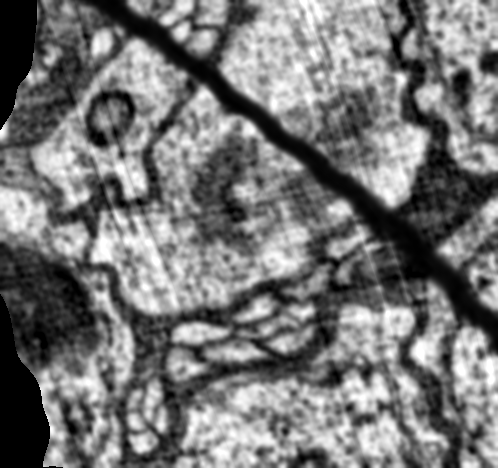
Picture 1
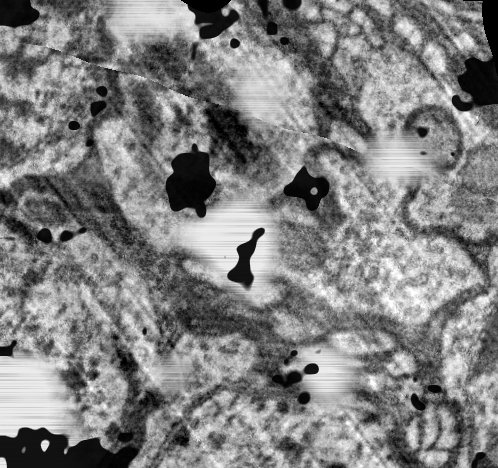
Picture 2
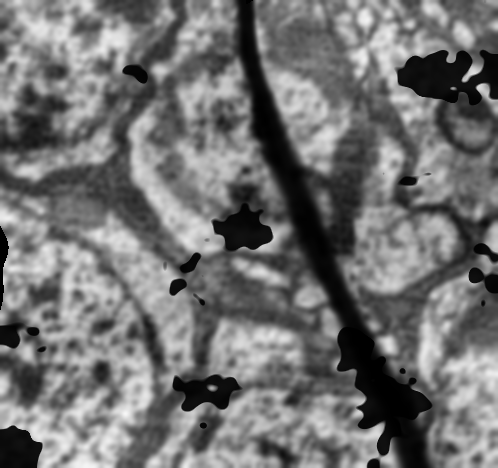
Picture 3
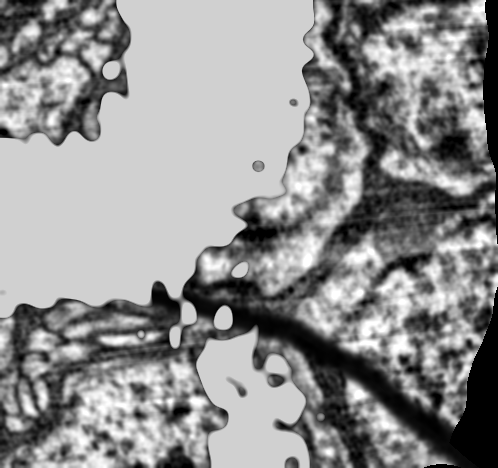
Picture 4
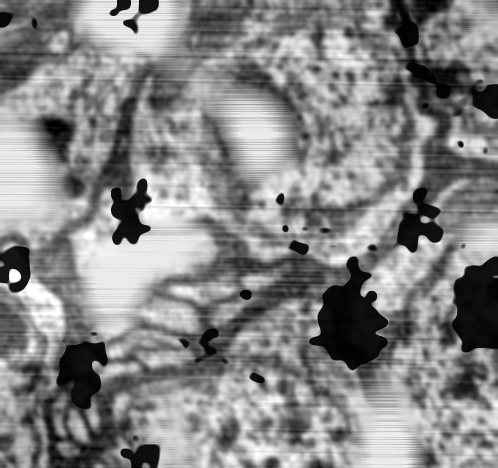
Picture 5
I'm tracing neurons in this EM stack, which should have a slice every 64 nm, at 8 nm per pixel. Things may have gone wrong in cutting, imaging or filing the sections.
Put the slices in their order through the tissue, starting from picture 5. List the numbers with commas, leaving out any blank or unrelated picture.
5, 4, 3, 2, 1

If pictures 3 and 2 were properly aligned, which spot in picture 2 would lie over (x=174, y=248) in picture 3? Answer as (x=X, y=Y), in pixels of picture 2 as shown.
(x=138, y=251)

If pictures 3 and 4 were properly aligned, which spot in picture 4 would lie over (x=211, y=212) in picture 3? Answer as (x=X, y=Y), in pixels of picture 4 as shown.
(x=276, y=232)

